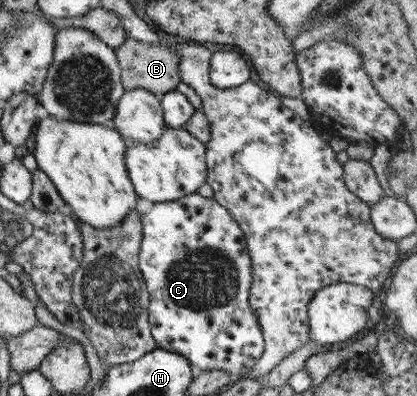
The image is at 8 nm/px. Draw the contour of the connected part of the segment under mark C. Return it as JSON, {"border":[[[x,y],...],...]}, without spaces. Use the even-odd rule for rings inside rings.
{"border":[[[194,192],[184,195],[184,197],[180,197],[180,199],[154,203],[148,212],[142,214],[142,238],[137,254],[137,266],[144,279],[145,287],[147,288],[147,320],[150,325],[150,332],[155,348],[181,354],[195,372],[224,370],[233,380],[245,377],[254,367],[254,364],[260,359],[265,345],[256,315],[252,307],[248,305],[248,288],[250,288],[250,280],[252,280],[252,275],[250,275],[252,265],[250,265],[250,255],[248,255],[246,248],[244,233],[240,230],[237,222],[231,217],[231,214],[212,197],[206,198]]]}

